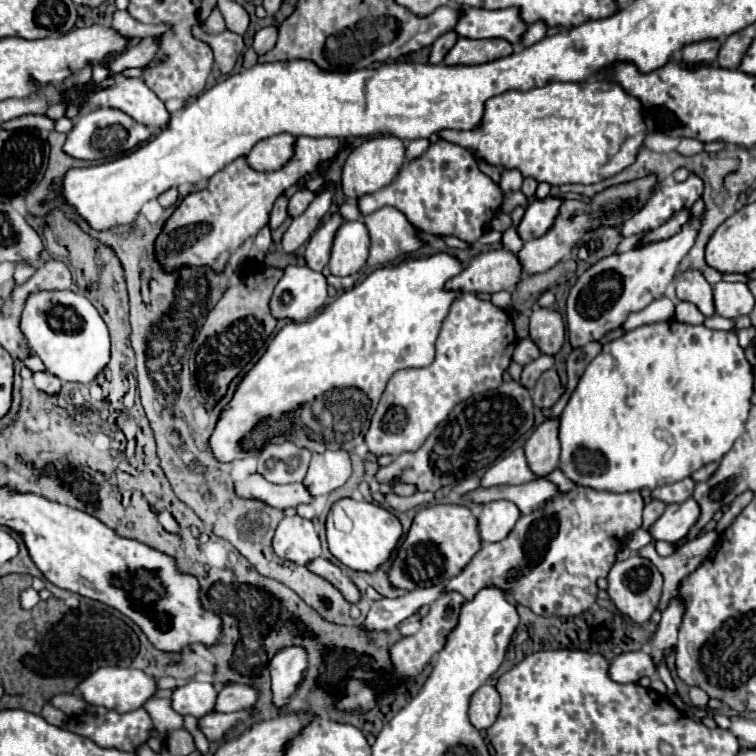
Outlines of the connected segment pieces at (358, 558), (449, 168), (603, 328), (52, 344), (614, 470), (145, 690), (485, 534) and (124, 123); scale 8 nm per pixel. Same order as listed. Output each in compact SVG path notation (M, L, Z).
M341 498L331 506L327 514L325 530L327 530L327 542L331 554L345 566L365 572L373 572L377 570L379 564L389 560L395 544L401 538L401 524L391 512L387 512L379 504L365 500L359 502L353 498Z
M441 138L431 144L423 156L409 160L389 186L373 194L359 196L357 208L361 216L367 216L389 204L399 208L419 230L437 236L455 236L473 246L497 214L501 200L501 188L479 170L475 156L469 150Z
M703 216L689 218L689 222L685 222L681 230L667 240L637 244L629 252L613 252L587 268L567 296L567 330L571 346L579 348L591 340L601 340L607 332L619 328L631 312L645 308L655 298L661 298L673 282L679 262L691 250L691 244L695 244L699 220L703 220Z
M43 290L33 292L27 296L23 312L21 312L21 332L27 338L29 348L41 358L45 364L45 370L57 376L63 382L91 382L109 362L109 332L99 316L97 308L81 294L73 290Z
M677 320L667 322L655 322L639 326L631 332L625 332L621 338L611 340L603 346L603 350L589 362L585 368L577 388L571 392L569 402L561 414L561 428L559 428L559 442L561 442L561 458L559 458L559 470L575 484L575 486L589 486L593 490L609 490L609 492L633 492L641 488L657 488L665 484L679 482L687 476L691 476L695 470L703 468L709 462L721 460L737 440L737 436L743 432L749 410L751 410L751 396L753 396L753 368L745 358L745 350L739 346L735 332L725 330L709 330L707 326L691 326Z
M99 668L87 680L77 684L77 694L87 704L105 706L107 710L137 710L157 690L155 680L135 668Z
M493 500L483 504L477 522L481 542L501 542L507 538L515 522L519 520L519 508L509 500Z
M97 108L91 112L79 114L77 122L73 124L73 130L67 134L63 152L79 160L111 160L133 150L135 146L145 142L149 136L151 136L151 130L145 124L135 122L131 116L113 108Z

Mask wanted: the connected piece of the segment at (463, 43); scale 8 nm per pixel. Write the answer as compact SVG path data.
M459 38L457 44L447 52L445 64L485 64L503 56L513 54L513 44L503 38L487 38L487 40L471 40Z

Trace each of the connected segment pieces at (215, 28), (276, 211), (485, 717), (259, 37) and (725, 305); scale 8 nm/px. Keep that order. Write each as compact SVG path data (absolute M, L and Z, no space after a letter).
M215 8L215 10L211 12L211 16L209 16L205 22L201 22L201 28L203 28L207 34L219 34L219 32L223 32L223 30L225 30L225 20L223 20L221 12Z
M279 196L277 202L275 202L275 206L273 206L269 226L271 228L277 228L285 218L287 218L287 196Z
M485 684L473 696L469 704L469 720L477 730L489 728L499 714L499 692L495 686Z
M267 26L267 28L263 28L263 30L259 30L255 34L253 48L255 48L257 54L265 54L275 46L275 40L277 40L277 28L275 26Z
M719 282L715 284L715 312L723 318L739 318L749 314L755 306L755 298L743 282Z

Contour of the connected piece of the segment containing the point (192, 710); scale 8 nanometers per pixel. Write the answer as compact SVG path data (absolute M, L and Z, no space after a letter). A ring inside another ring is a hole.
M189 680L189 682L173 688L171 708L183 716L191 714L195 718L201 718L201 716L213 712L215 698L217 698L217 690L213 684Z

